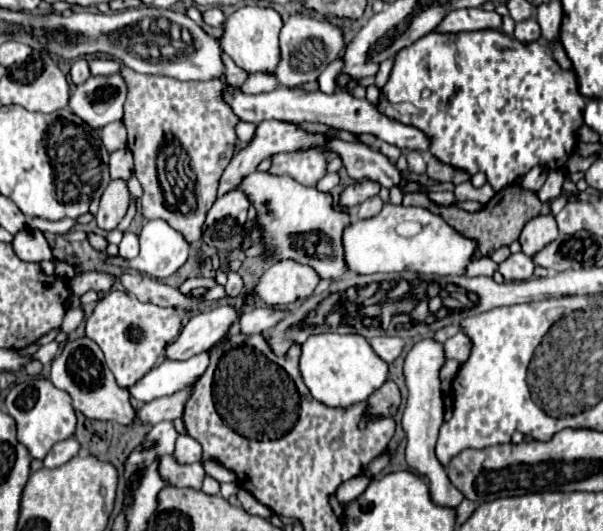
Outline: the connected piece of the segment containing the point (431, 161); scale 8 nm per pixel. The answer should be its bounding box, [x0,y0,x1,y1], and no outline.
[426,154,470,184]

